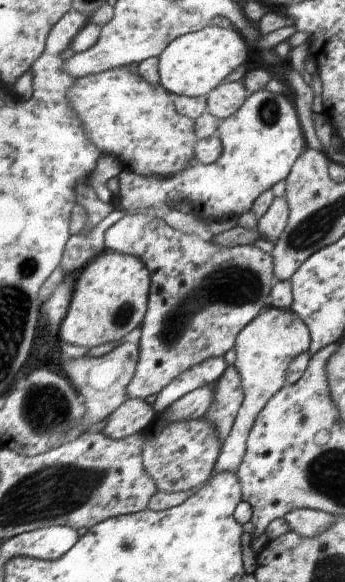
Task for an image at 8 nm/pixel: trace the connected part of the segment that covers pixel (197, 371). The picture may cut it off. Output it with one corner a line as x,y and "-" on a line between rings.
219,357
210,358
203,364
197,364
195,368
189,368
187,372
181,372
175,380
171,380
171,384
167,384
159,394
155,395
156,401
153,403
153,410
161,414
188,392
202,386
213,386
225,369
225,360
223,357

